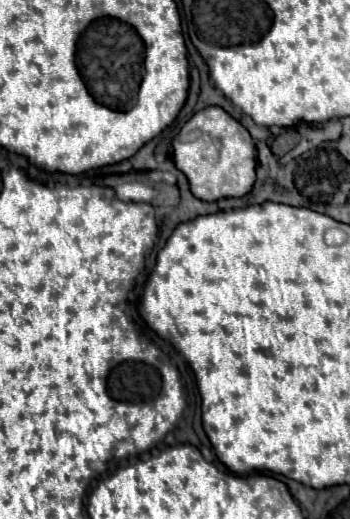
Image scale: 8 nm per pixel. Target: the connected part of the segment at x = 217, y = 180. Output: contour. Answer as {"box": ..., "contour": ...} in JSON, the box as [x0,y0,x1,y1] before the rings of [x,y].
{"box":[171,107,255,201],"contour":[[[221,107],[197,111],[171,143],[173,163],[185,173],[191,193],[201,201],[243,197],[255,183],[255,145],[247,129]]]}

